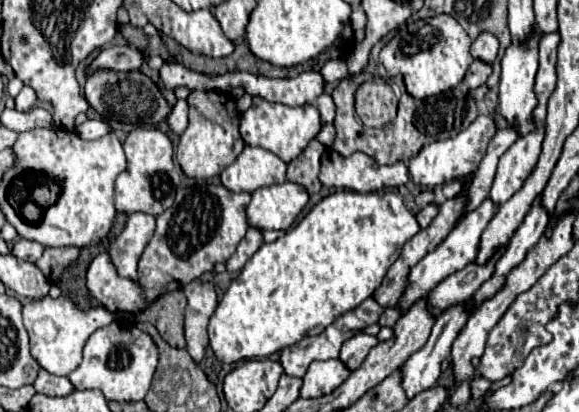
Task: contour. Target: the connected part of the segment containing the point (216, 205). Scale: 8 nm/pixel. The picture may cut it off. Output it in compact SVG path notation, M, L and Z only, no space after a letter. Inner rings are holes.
M203 183L177 189L173 207L159 215L159 227L139 259L139 285L119 277L109 255L101 253L87 269L89 293L111 313L137 313L149 307L157 297L171 293L173 289L183 289L205 271L213 271L215 263L225 263L233 255L249 229L245 215L249 201L251 193L231 193L223 185Z

